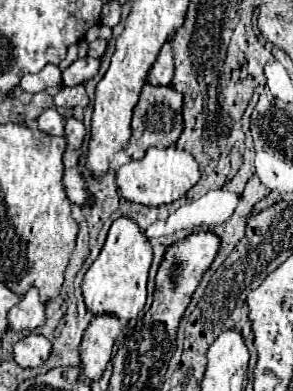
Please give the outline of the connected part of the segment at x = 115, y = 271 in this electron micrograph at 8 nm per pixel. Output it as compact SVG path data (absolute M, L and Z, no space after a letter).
M127 217L113 221L97 261L87 269L81 283L87 309L93 315L115 315L123 323L135 319L145 307L147 273L151 267L151 259L153 259L153 249L145 239L143 231L135 225L135 221Z

